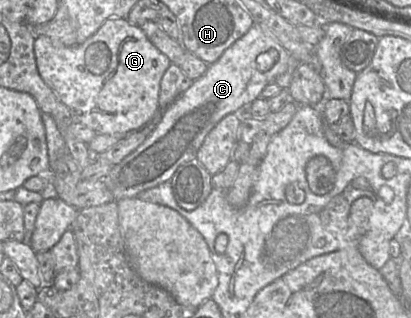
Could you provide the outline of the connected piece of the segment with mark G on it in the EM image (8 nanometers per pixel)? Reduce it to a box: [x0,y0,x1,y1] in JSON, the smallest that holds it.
[34,18,172,135]

